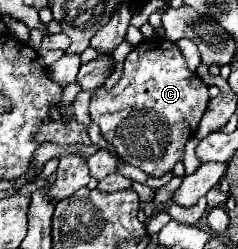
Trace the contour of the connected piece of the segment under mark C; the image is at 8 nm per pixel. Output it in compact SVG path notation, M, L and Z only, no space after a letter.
M163 36L139 42L123 62L123 74L113 88L105 84L95 90L89 112L117 154L147 176L161 178L183 158L183 146L197 130L207 108L207 84L187 68L177 44Z

